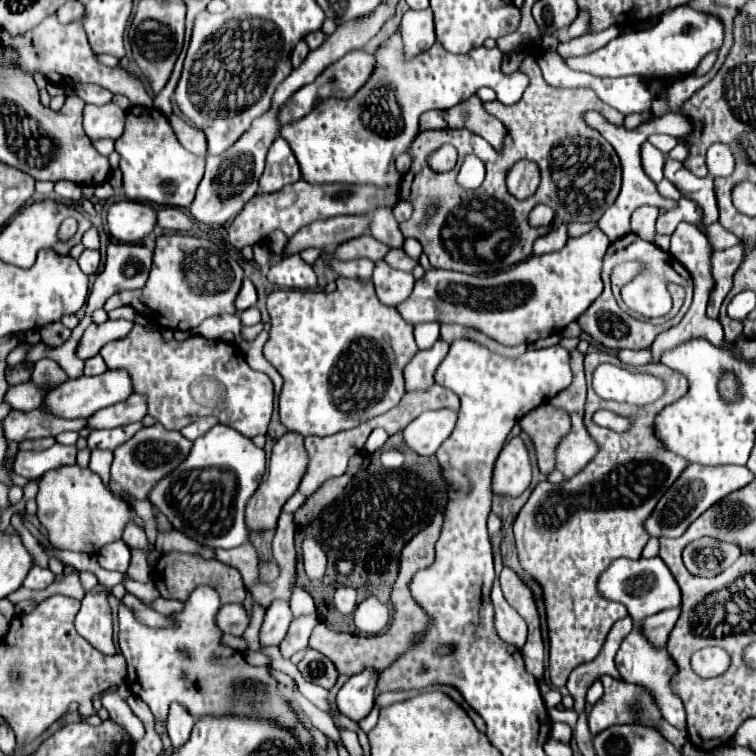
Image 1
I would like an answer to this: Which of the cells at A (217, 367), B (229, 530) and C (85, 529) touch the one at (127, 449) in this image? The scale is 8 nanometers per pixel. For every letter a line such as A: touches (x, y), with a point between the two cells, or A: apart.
A: touches (169, 429)
B: touches (170, 471)
C: touches (113, 491)

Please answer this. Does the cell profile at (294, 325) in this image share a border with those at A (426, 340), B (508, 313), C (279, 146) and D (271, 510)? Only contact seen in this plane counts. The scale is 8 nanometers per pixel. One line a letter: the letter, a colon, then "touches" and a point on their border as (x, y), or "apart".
A: touches (414, 338)
B: touches (403, 316)
C: apart
D: touches (297, 432)

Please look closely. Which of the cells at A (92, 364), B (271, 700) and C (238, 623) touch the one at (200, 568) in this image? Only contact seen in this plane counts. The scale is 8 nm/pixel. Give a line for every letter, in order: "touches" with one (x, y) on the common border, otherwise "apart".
A: apart
B: touches (207, 585)
C: touches (231, 602)

